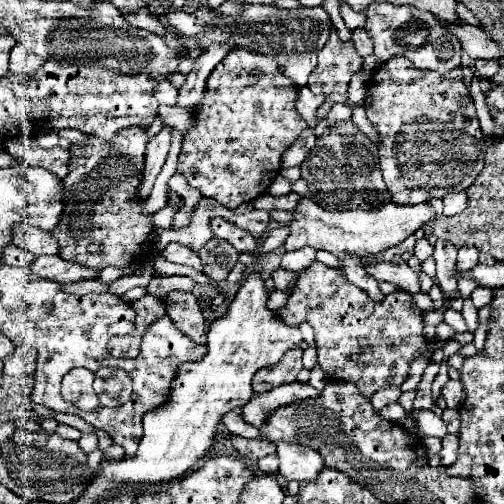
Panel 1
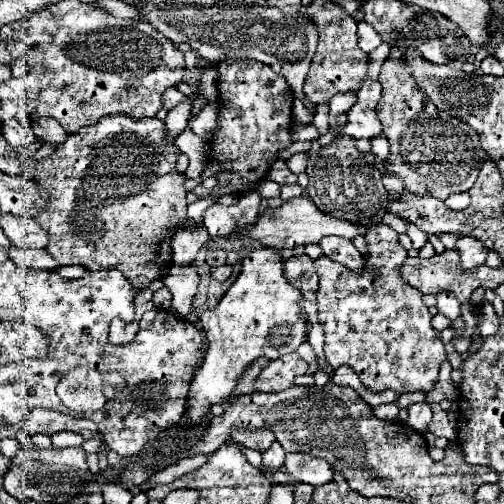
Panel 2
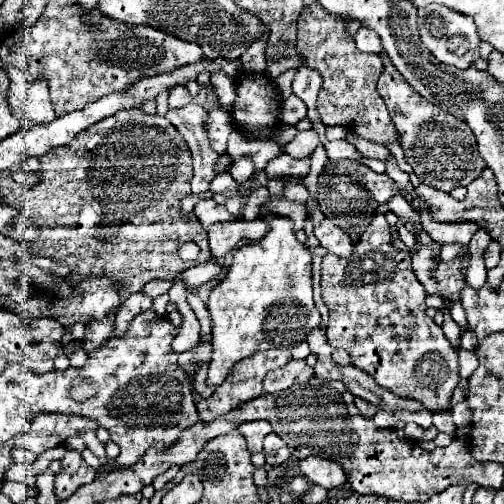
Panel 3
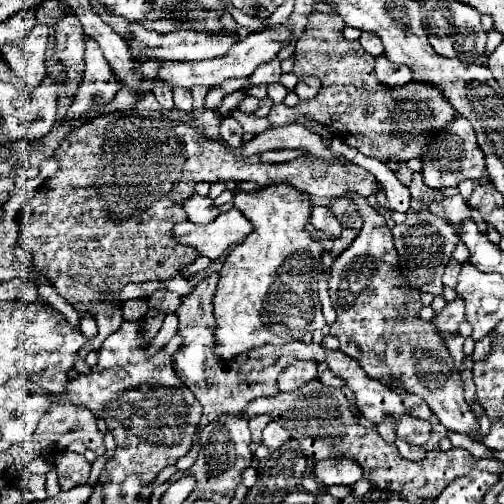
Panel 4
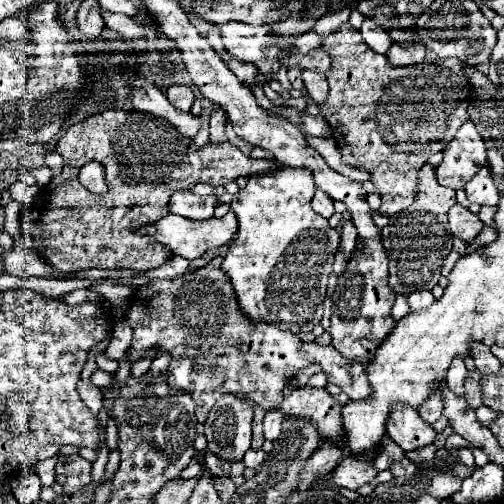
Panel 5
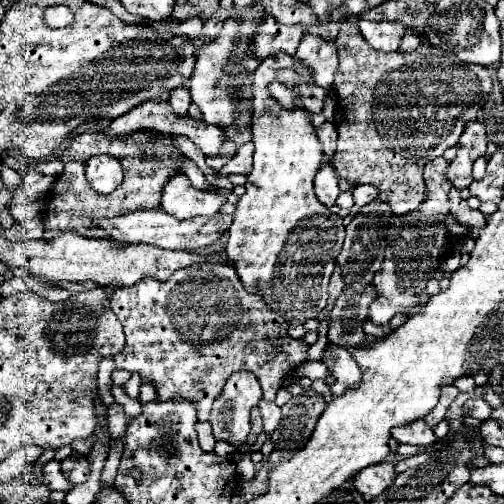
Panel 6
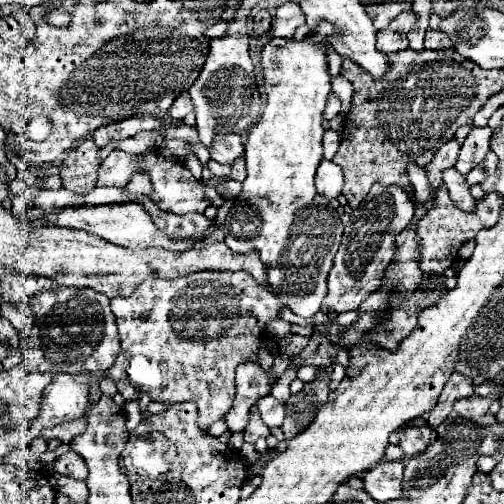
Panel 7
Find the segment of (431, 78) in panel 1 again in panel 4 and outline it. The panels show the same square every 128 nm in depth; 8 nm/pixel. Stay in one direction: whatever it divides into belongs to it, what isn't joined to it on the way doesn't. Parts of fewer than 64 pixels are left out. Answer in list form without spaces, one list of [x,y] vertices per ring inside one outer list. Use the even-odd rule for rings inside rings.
[[[378,56],[376,58],[376,78],[386,88],[396,88],[396,86],[408,84],[412,80],[412,72],[406,66],[392,64],[388,58]],[[456,116],[454,122],[450,122],[450,124],[436,130],[434,140],[428,142],[428,148],[426,148],[426,152],[420,160],[422,160],[424,184],[428,188],[442,188],[442,186],[456,188],[462,180],[482,178],[482,174],[486,170],[484,154],[476,144],[476,134],[474,134],[470,122],[462,116]]]

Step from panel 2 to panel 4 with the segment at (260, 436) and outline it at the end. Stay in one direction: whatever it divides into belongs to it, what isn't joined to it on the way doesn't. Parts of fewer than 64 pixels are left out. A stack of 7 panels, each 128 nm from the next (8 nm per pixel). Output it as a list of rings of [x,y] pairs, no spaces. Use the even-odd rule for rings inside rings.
[[[256,416],[256,418],[250,418],[250,432],[252,432],[252,442],[250,442],[250,450],[254,452],[260,444],[260,436],[262,436],[262,430],[268,426],[272,418],[270,416]]]

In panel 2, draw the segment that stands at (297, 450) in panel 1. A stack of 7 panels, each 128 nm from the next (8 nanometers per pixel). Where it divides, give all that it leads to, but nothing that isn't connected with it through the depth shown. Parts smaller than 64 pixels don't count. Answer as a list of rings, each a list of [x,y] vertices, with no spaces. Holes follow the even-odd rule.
[[[286,454],[286,472],[296,480],[310,486],[322,486],[332,480],[332,468],[326,460],[310,454]]]

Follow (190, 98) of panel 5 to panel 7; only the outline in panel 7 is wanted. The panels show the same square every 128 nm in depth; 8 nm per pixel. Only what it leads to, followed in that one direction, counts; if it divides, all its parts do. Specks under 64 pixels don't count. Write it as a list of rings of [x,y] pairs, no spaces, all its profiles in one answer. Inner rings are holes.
[[[180,92],[180,96],[174,100],[174,104],[170,106],[170,116],[172,118],[176,118],[176,120],[182,120],[188,112],[192,112],[192,100],[190,100],[190,96],[188,96],[188,92]]]

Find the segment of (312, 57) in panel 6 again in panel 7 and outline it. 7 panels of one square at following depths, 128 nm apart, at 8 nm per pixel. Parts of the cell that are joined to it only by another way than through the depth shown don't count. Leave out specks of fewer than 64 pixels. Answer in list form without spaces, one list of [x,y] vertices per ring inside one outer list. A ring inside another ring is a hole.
[[[328,44],[328,72],[330,72],[330,76],[338,76],[340,70],[342,70],[342,58],[340,58],[340,54]]]

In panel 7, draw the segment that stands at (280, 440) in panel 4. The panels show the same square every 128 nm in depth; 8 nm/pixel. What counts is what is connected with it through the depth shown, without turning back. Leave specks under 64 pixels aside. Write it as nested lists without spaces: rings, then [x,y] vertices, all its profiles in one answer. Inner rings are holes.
[[[264,396],[258,400],[260,416],[268,428],[280,426],[284,420],[284,406],[274,398],[274,396]]]

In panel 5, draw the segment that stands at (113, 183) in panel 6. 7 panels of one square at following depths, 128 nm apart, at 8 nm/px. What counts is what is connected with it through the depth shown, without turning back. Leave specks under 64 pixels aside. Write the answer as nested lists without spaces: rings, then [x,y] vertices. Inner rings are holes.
[[[88,162],[82,170],[80,170],[80,182],[96,194],[102,194],[108,190],[108,184],[104,180],[104,168],[98,162]]]

